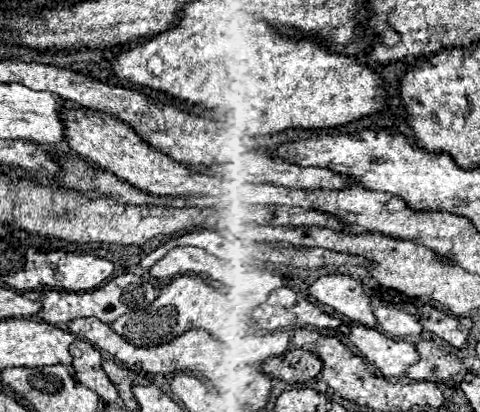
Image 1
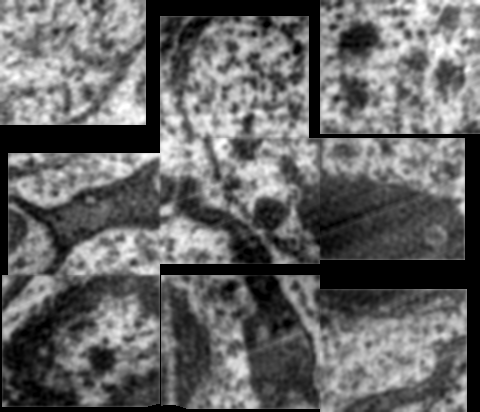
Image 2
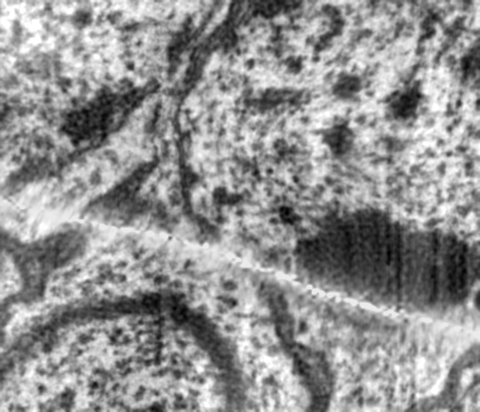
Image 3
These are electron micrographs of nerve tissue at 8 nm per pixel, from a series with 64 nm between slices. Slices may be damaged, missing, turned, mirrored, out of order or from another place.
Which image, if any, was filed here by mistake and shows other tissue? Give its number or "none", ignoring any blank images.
1

